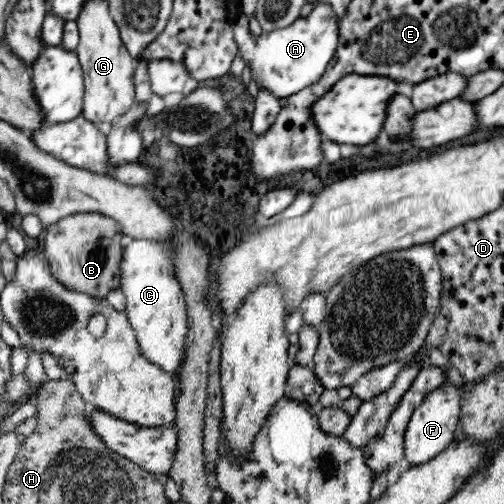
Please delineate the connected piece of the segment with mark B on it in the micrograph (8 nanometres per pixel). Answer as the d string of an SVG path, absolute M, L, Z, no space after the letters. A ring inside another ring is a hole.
M94 212L71 214L48 226L40 239L50 276L68 290L104 298L119 287L119 262L127 240L114 219Z

